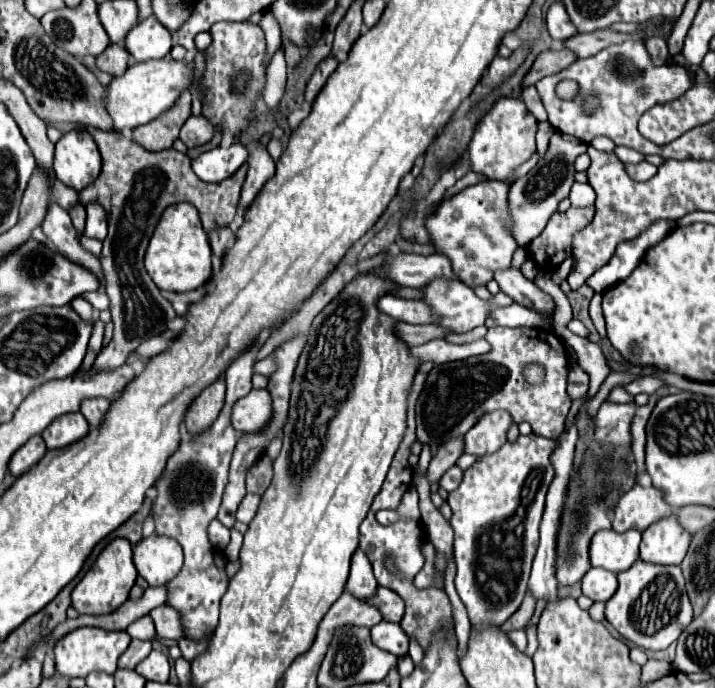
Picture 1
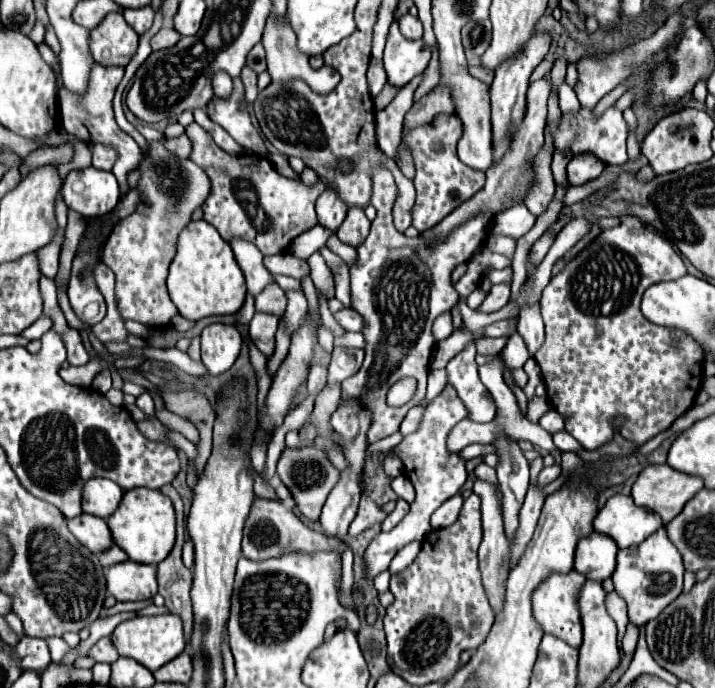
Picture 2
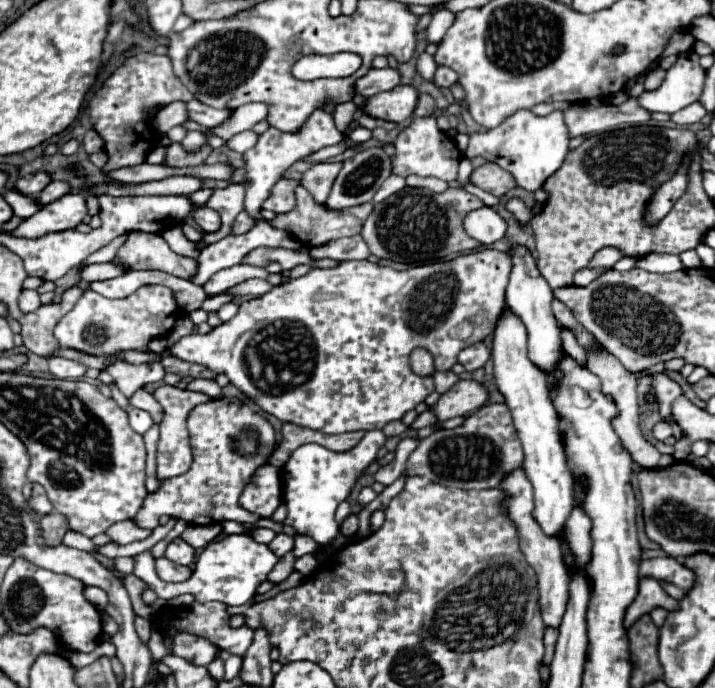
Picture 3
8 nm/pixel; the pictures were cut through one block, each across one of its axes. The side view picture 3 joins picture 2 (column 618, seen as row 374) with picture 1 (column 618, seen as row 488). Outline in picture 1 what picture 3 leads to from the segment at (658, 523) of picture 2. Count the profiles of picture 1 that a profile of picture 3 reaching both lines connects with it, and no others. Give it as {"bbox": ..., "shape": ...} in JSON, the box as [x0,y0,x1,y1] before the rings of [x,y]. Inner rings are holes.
{"bbox":[590,530,638,574],"shape":[[[600,530],[590,540],[590,564],[614,574],[624,572],[638,560],[638,546],[638,530],[628,530],[622,534],[614,530]]]}

